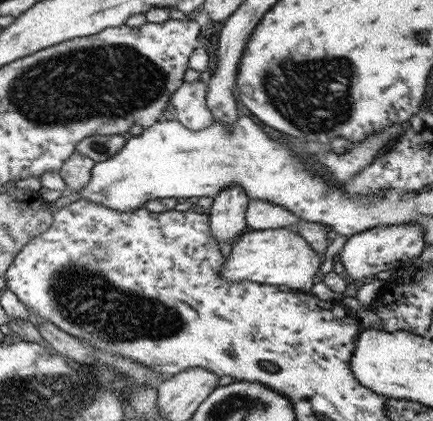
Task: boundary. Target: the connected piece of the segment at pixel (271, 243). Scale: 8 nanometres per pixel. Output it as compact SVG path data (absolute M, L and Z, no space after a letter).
M278 228L248 230L232 242L233 248L220 275L230 281L250 281L274 285L287 290L309 292L314 286L316 274L326 260L324 254L316 253L295 229Z

